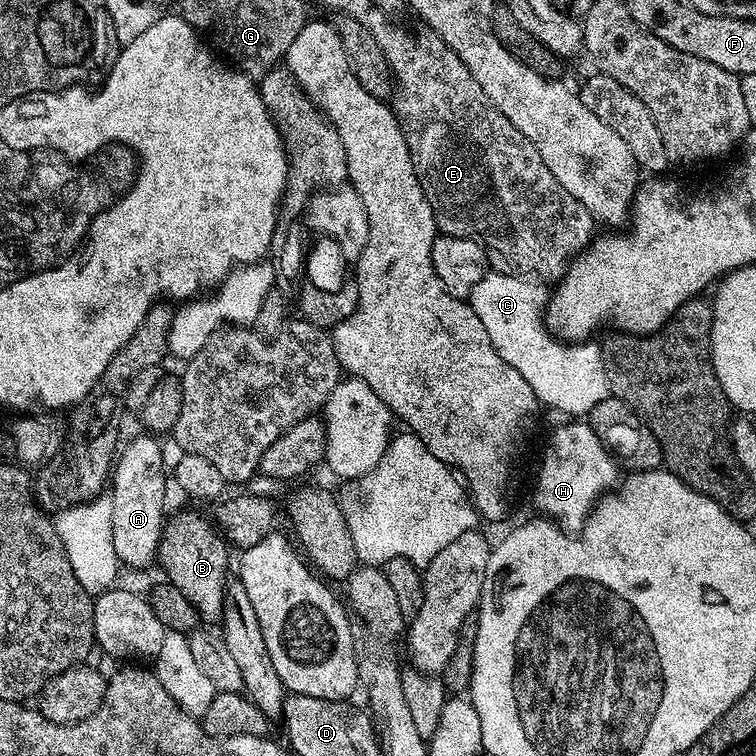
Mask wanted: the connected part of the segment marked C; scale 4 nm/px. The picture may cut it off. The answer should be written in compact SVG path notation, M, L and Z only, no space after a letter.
M489 271L482 278L482 282L478 282L478 286L474 286L470 297L470 303L474 314L478 314L478 322L482 322L482 326L486 326L486 334L490 338L490 342L494 346L494 350L504 360L504 363L514 366L514 370L518 370L518 374L522 374L522 378L526 378L526 382L530 382L530 388L534 390L537 401L541 405L549 404L552 408L557 408L560 412L569 412L569 417L580 418L585 414L591 412L594 406L598 406L598 402L605 400L610 395L608 390L608 371L604 368L604 357L601 349L592 345L592 342L561 342L557 337L553 336L551 332L546 330L544 323L544 309L548 302L549 293L545 291L539 284L531 284L522 278L510 278L501 272Z

